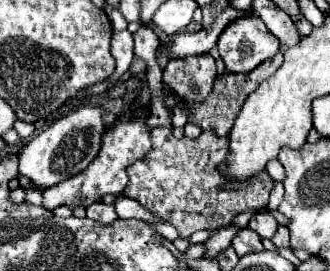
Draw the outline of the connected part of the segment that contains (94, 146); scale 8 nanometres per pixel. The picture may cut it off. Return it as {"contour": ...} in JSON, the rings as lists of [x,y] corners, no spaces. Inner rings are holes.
{"contour":[[[81,105],[79,109],[53,121],[45,131],[41,131],[21,149],[19,173],[29,177],[39,187],[53,187],[87,169],[87,165],[97,157],[101,149],[103,133],[103,109],[99,105]]]}

